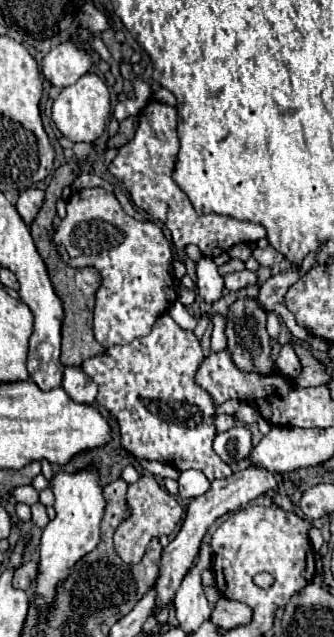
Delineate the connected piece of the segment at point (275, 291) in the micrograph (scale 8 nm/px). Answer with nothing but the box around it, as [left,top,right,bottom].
[256,254,316,342]

